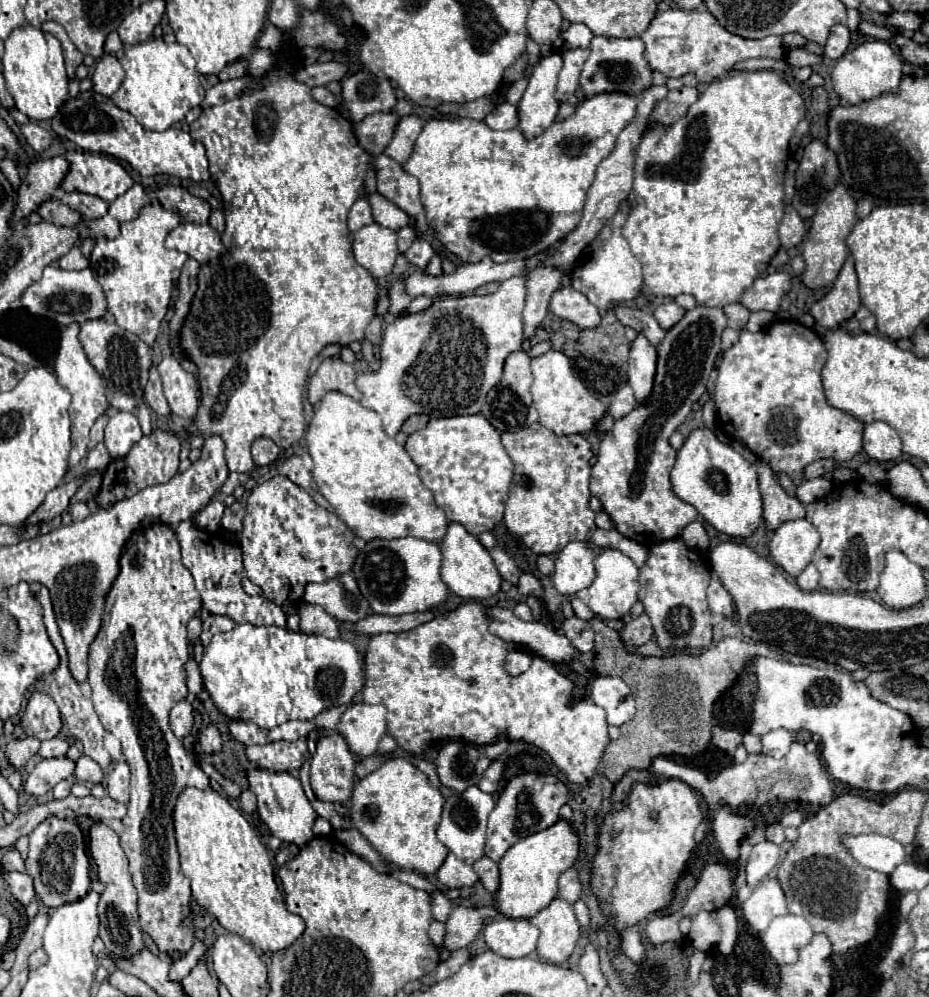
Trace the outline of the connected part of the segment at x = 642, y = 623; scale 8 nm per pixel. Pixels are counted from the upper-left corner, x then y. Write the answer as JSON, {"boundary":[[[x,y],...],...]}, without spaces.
{"boundary":[[[642,613],[640,617],[632,619],[622,631],[620,631],[620,637],[622,641],[626,643],[626,647],[640,647],[644,645],[646,641],[650,641],[654,637],[654,631],[652,631],[652,623],[650,619],[646,617],[646,613]]]}

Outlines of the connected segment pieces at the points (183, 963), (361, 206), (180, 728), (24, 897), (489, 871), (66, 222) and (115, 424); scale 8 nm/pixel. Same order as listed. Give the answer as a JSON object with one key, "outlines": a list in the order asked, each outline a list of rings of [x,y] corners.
{"outlines":[[[[196,941],[196,943],[192,945],[192,949],[190,949],[182,959],[178,959],[178,961],[172,963],[170,979],[174,979],[174,981],[182,981],[182,979],[190,973],[190,969],[198,963],[198,959],[204,955],[206,949],[208,949],[208,947],[206,947],[204,941]]],[[[360,197],[360,199],[352,205],[352,209],[350,209],[350,213],[348,213],[348,229],[354,233],[354,231],[358,231],[358,229],[362,229],[364,225],[370,225],[370,223],[374,223],[370,203],[368,203],[366,197]]],[[[186,699],[178,701],[170,711],[170,727],[178,739],[186,737],[192,731],[194,723],[193,708]]],[[[10,871],[8,877],[6,877],[6,883],[8,883],[8,889],[10,893],[22,903],[22,905],[28,905],[30,899],[36,895],[34,893],[34,883],[32,883],[32,877],[28,873],[18,873],[18,871]]],[[[482,857],[474,863],[474,869],[476,873],[480,875],[480,881],[482,885],[486,887],[486,891],[490,891],[492,895],[498,891],[498,885],[500,885],[500,871],[498,871],[498,863],[494,863],[492,859],[488,857]]],[[[46,201],[40,205],[38,209],[40,217],[44,221],[50,221],[58,227],[78,227],[78,225],[84,225],[84,217],[76,211],[72,211],[70,207],[62,205],[60,201]]],[[[118,411],[110,417],[104,433],[104,445],[112,459],[122,459],[142,439],[142,429],[132,413]]]]}

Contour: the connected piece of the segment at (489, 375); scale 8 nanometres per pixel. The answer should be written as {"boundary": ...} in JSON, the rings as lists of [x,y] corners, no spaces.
{"boundary":[[[510,277],[510,281],[502,281],[498,291],[490,293],[490,295],[464,295],[464,297],[450,295],[450,297],[438,297],[438,301],[434,301],[428,309],[424,309],[420,313],[410,313],[410,315],[404,315],[404,317],[396,317],[392,323],[388,323],[388,327],[384,329],[382,345],[380,345],[380,369],[374,371],[374,373],[364,373],[364,375],[356,377],[356,387],[362,391],[362,401],[360,403],[366,409],[372,409],[372,411],[376,411],[382,417],[386,435],[394,437],[400,431],[402,423],[408,417],[412,417],[412,415],[426,413],[430,419],[434,419],[434,417],[452,417],[452,415],[474,415],[474,413],[480,413],[482,405],[486,403],[488,391],[494,389],[494,385],[498,385],[498,381],[502,379],[502,365],[504,365],[506,357],[510,353],[522,349],[522,341],[524,341],[524,335],[522,335],[522,309],[524,309],[524,297],[526,297],[524,281],[526,281],[524,277]]]}

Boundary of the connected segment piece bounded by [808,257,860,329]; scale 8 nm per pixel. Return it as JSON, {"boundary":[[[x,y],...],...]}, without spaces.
{"boundary":[[[848,257],[830,293],[824,299],[816,301],[808,313],[816,319],[816,325],[824,329],[840,329],[844,321],[854,317],[858,307],[858,279],[854,271],[854,261],[852,257]]]}

